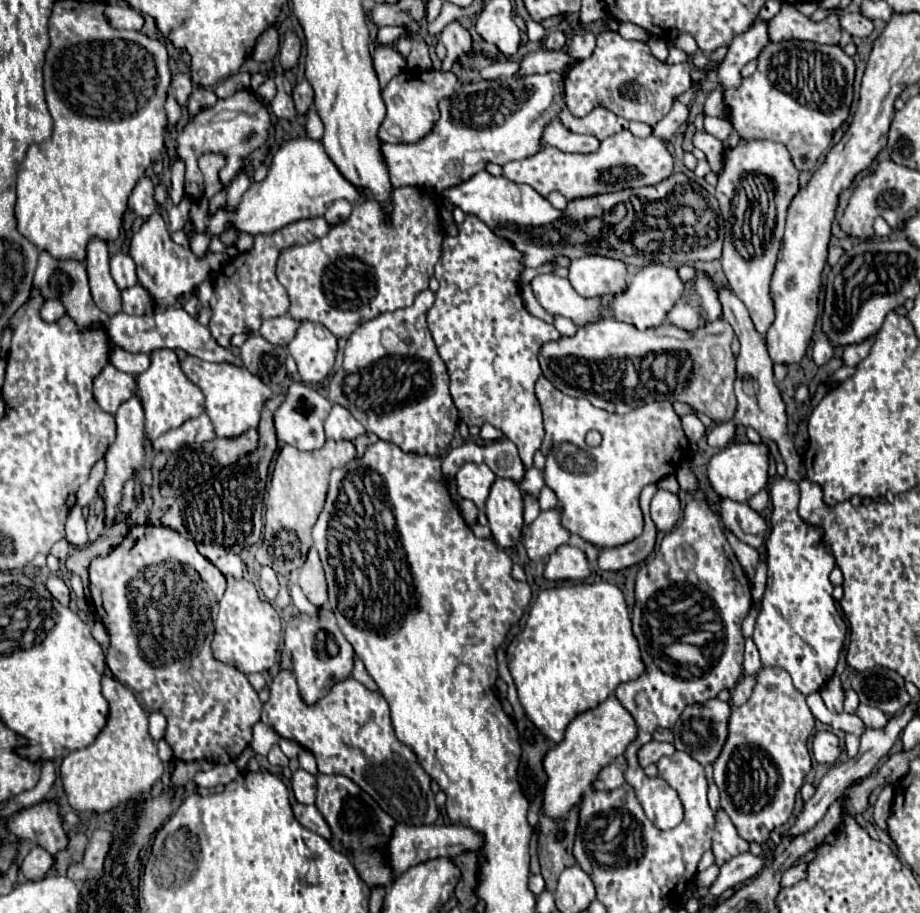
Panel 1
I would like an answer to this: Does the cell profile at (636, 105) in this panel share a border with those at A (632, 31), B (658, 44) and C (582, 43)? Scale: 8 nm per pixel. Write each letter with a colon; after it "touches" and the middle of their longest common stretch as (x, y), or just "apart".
A: touches (628, 39)
B: touches (653, 54)
C: touches (592, 51)

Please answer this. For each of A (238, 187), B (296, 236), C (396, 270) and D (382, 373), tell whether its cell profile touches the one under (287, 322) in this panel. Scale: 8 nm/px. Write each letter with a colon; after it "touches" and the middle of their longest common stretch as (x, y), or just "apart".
A: apart
B: touches (271, 317)
C: touches (293, 317)
D: apart

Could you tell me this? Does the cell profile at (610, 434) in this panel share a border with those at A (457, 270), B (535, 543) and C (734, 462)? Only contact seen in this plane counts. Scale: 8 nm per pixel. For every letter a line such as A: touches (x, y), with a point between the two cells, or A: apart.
A: touches (535, 393)
B: touches (561, 522)
C: apart

